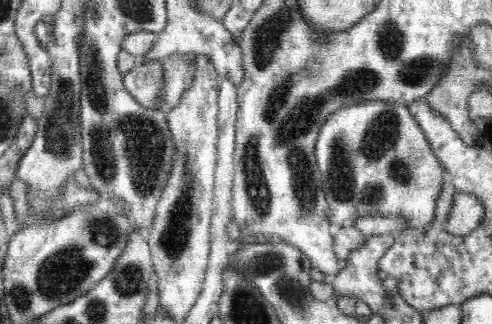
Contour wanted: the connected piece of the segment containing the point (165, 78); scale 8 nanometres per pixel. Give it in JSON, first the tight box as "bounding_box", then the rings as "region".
{"bounding_box":[123,53,196,111],"region":[[[175,53],[160,60],[144,62],[142,65],[135,63],[130,71],[123,74],[123,84],[140,105],[148,109],[168,111],[180,103],[182,93],[188,89],[188,85],[192,85],[194,73],[196,66],[190,60],[190,56],[185,53]]]}

